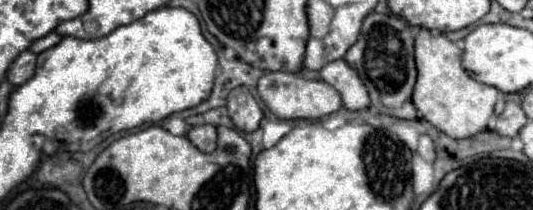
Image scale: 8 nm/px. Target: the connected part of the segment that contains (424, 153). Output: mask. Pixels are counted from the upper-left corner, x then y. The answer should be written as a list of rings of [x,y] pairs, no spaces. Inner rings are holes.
[[[422,135],[420,137],[420,143],[418,143],[418,155],[422,159],[426,159],[428,163],[434,163],[436,161],[436,153],[434,153],[434,143],[428,135]]]

